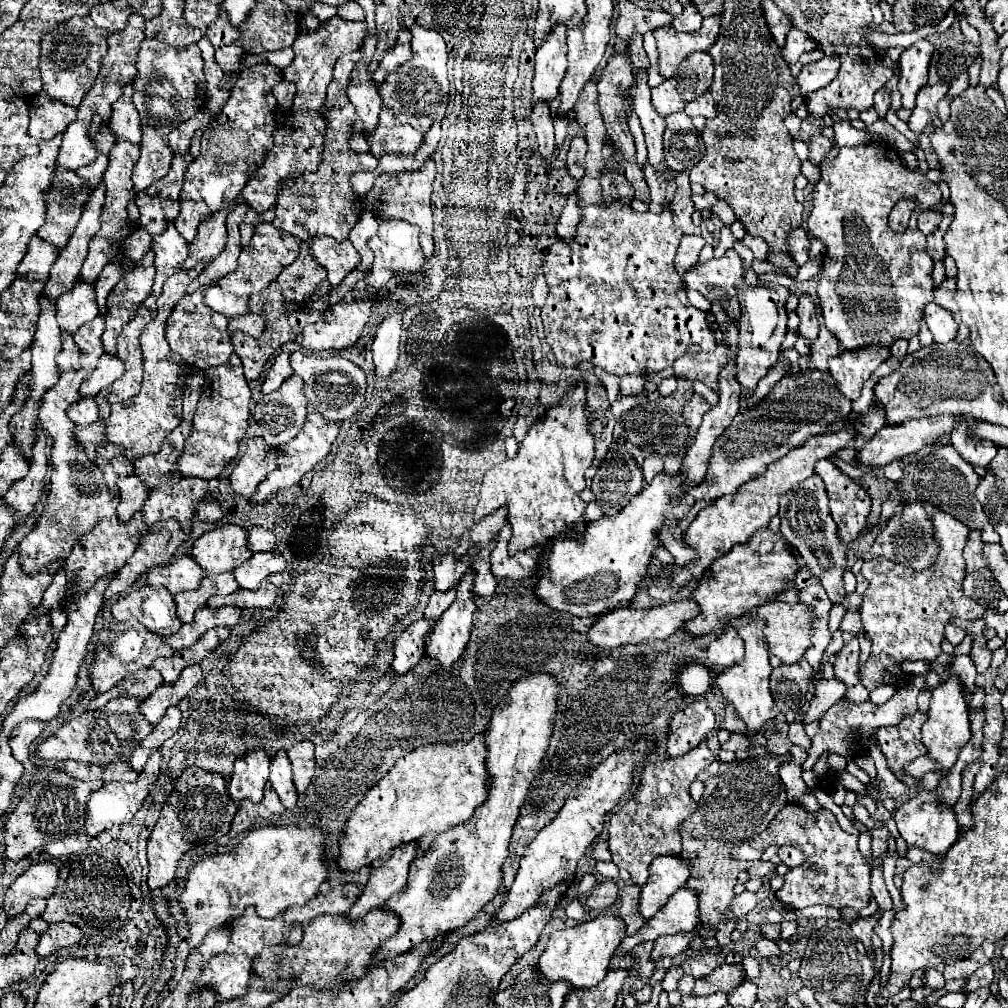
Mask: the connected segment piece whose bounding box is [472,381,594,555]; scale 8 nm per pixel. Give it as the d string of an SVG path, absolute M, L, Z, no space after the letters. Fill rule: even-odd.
M580 381L574 387L570 387L568 393L564 393L564 397L554 407L548 407L548 411L538 421L534 421L528 435L520 443L516 457L498 463L496 469L492 469L492 473L480 479L480 493L474 495L474 505L472 505L472 519L484 517L500 509L502 505L508 507L508 519L512 525L512 539L508 551L512 555L530 549L534 545L544 545L548 537L556 537L562 531L584 527L586 503L580 501L580 491L586 487L584 471L590 467L594 459L594 437L588 429L590 419L586 417L584 409L586 409L586 383Z

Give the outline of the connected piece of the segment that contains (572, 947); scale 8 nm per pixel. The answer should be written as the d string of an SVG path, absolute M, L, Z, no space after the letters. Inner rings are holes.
M604 911L598 917L594 917L592 921L584 921L570 929L552 933L546 943L546 951L540 957L538 967L546 975L548 981L566 979L566 981L570 981L572 989L594 987L606 977L610 959L624 937L626 937L626 923L620 917L620 913Z

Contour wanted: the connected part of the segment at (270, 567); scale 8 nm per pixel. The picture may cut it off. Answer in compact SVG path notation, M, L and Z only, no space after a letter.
M258 551L252 555L252 559L240 567L234 569L234 577L242 589L256 589L262 579L266 579L270 573L284 571L286 559L272 551Z

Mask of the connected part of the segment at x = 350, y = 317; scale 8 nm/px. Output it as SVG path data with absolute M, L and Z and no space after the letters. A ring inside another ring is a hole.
M368 299L354 303L336 303L328 307L320 321L304 327L302 347L312 351L332 351L354 345L364 325L368 323L370 309L372 301Z

